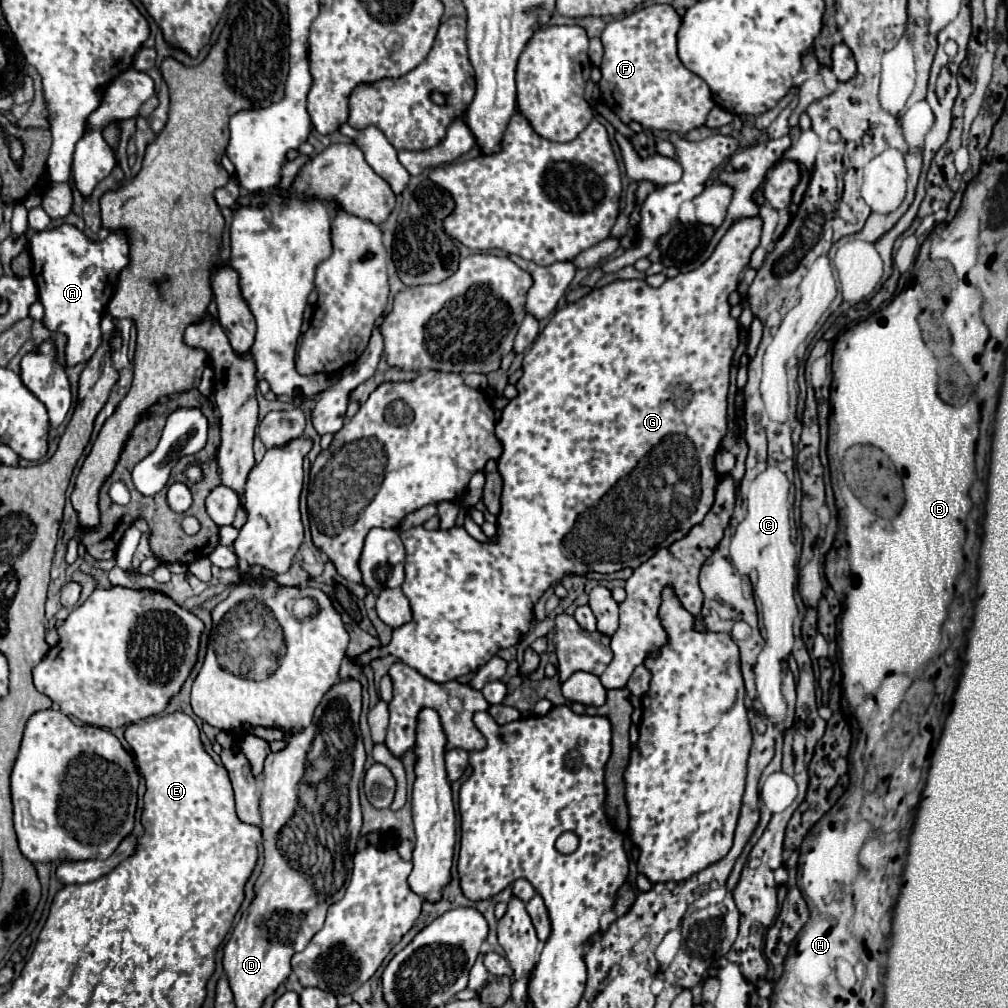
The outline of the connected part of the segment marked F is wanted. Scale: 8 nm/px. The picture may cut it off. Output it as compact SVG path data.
M649 5L639 11L635 11L629 17L611 21L603 33L603 63L601 63L601 81L599 91L603 103L619 115L619 119L629 125L631 121L641 123L647 129L663 129L663 131L675 131L675 133L689 133L691 129L697 129L705 125L705 119L709 111L715 107L713 95L709 85L681 63L677 55L677 31L681 27L681 17L671 5Z

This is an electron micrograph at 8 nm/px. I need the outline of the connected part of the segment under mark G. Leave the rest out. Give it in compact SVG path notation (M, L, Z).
M741 219L737 221L721 239L713 255L695 271L679 273L673 279L667 279L661 287L653 289L645 281L613 281L601 289L593 289L589 295L581 297L575 303L569 303L551 317L547 327L535 339L531 351L523 359L523 377L517 383L519 395L509 401L503 409L501 421L495 427L497 439L503 443L503 455L499 457L499 473L505 481L501 493L501 513L497 517L497 541L479 543L473 539L463 526L451 529L435 529L427 531L425 527L413 527L409 531L401 531L401 541L407 549L405 563L405 581L401 585L405 597L409 599L413 619L397 629L393 629L393 639L385 647L371 649L371 657L393 655L401 659L405 665L419 671L425 679L433 683L447 683L461 675L473 673L483 667L499 649L513 647L521 641L521 637L533 625L533 607L543 595L543 591L553 583L561 581L561 577L571 571L575 575L583 573L615 573L623 567L637 569L643 565L653 553L671 543L683 539L691 527L703 521L705 513L713 505L715 497L715 451L719 451L723 437L727 433L727 391L729 391L729 371L733 363L735 347L739 345L739 321L729 315L729 295L739 285L741 271L749 265L751 253L757 249L761 239L761 219Z

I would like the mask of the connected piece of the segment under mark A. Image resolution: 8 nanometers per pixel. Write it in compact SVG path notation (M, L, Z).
M61 225L51 231L35 233L29 241L29 255L33 259L33 279L39 291L39 301L45 307L43 325L49 331L59 331L67 337L65 345L65 367L73 367L77 363L85 363L91 359L95 349L103 343L101 319L105 315L107 303L111 301L119 271L129 263L125 243L91 243L77 227Z

